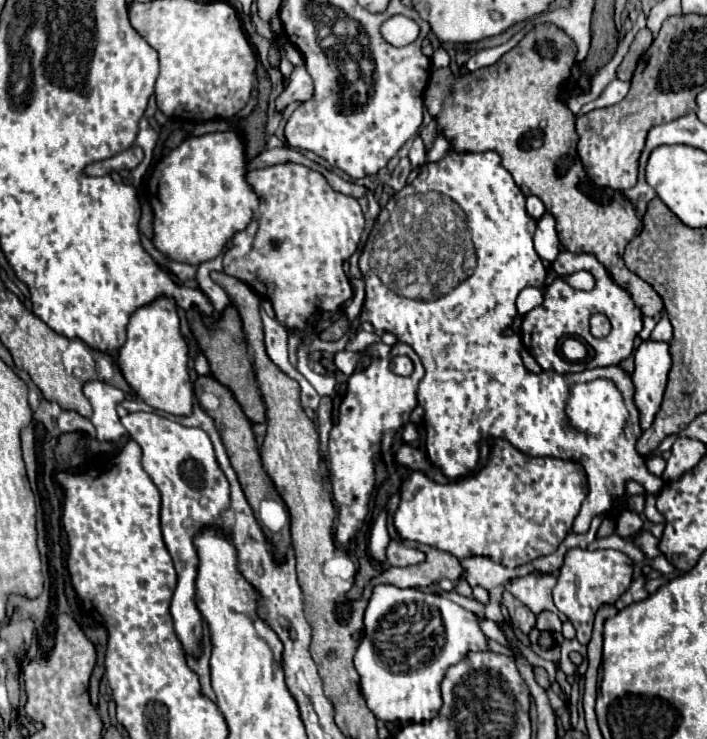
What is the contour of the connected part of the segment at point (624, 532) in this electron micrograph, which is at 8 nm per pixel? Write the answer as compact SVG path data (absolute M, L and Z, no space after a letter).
M620 512L620 516L614 516L614 518L616 518L616 534L620 538L630 538L642 528L642 520L634 512Z

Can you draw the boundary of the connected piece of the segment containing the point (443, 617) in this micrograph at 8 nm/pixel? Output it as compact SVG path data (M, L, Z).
M380 584L366 610L366 636L360 642L354 666L360 674L360 692L370 712L382 722L428 722L440 706L440 684L448 666L468 652L488 650L478 616L448 598L416 588Z

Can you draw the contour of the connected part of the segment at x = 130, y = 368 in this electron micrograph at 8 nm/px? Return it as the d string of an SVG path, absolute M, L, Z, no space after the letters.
M160 296L130 316L128 340L120 348L116 364L130 388L146 404L174 416L186 416L192 412L194 390L188 376L188 344L180 334L174 298Z

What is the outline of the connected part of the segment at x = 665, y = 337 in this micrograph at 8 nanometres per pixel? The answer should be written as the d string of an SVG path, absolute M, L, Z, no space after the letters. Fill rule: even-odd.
M662 314L660 322L656 324L656 328L652 330L650 334L650 340L656 340L656 342L670 342L672 338L672 326L670 326L670 320L666 318L666 314Z

